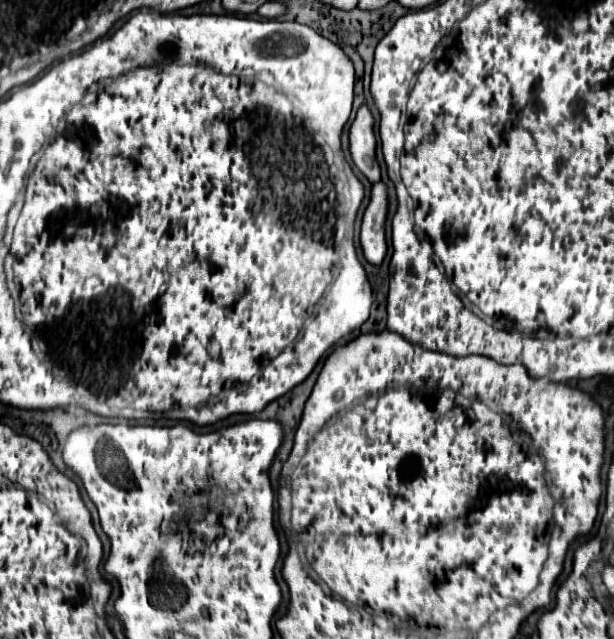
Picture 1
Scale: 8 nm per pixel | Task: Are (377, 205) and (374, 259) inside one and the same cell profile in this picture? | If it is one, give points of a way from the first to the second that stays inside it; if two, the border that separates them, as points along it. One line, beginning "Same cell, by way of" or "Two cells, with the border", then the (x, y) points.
Same cell, by way of (365, 226), (370, 251)

